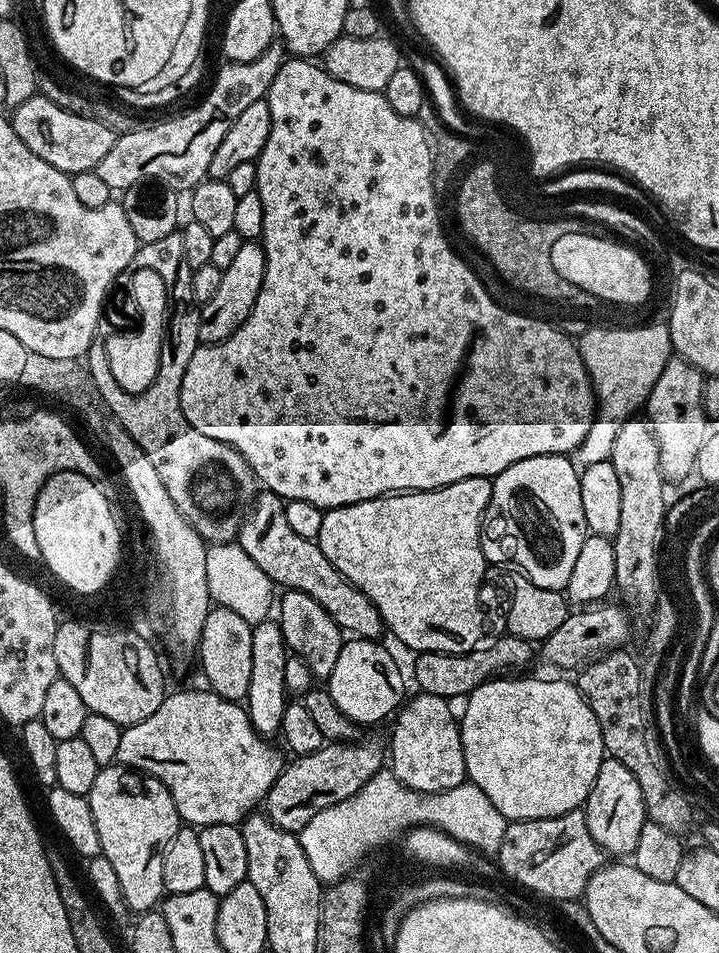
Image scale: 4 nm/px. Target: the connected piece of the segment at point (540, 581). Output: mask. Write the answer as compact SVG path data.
M564 454L522 458L491 477L491 482L490 502L480 524L485 561L489 565L517 564L534 586L567 589L582 542L590 534L586 514L582 514L577 465Z

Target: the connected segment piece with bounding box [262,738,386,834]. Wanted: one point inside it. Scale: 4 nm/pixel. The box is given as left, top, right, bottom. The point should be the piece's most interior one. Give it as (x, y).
(314, 782)

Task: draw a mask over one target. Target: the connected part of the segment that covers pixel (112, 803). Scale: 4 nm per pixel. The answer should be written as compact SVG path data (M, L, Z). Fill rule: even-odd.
M123 766L101 767L98 778L94 778L94 786L89 790L88 805L94 814L94 826L98 826L101 853L114 866L118 873L118 882L122 882L124 903L133 913L151 912L161 903L165 895L162 882L162 854L174 838L174 834L182 826L178 810L174 806L174 798L170 798L170 790L162 786L162 782L153 776L146 776L131 768Z

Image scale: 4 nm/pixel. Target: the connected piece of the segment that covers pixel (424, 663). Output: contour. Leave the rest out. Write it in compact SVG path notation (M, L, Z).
M501 634L493 644L471 648L468 652L421 652L415 657L416 665L412 676L416 679L417 689L431 696L452 695L467 696L479 684L487 680L508 674L511 668L524 668L532 660L533 641L517 636Z

